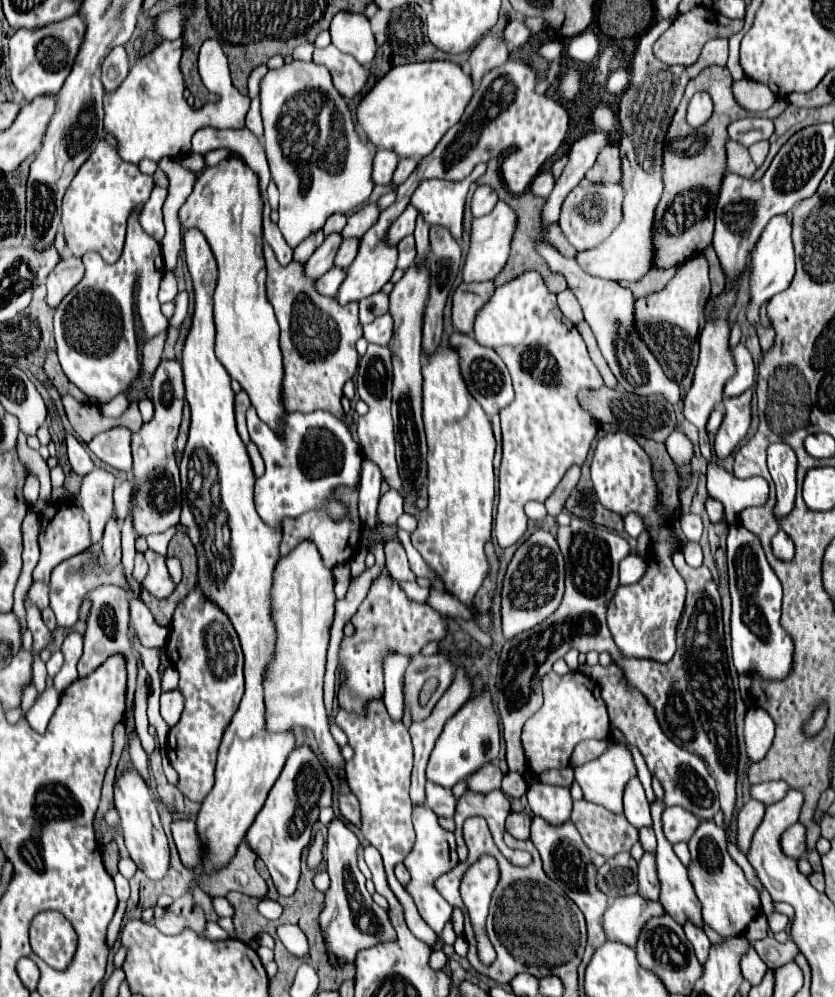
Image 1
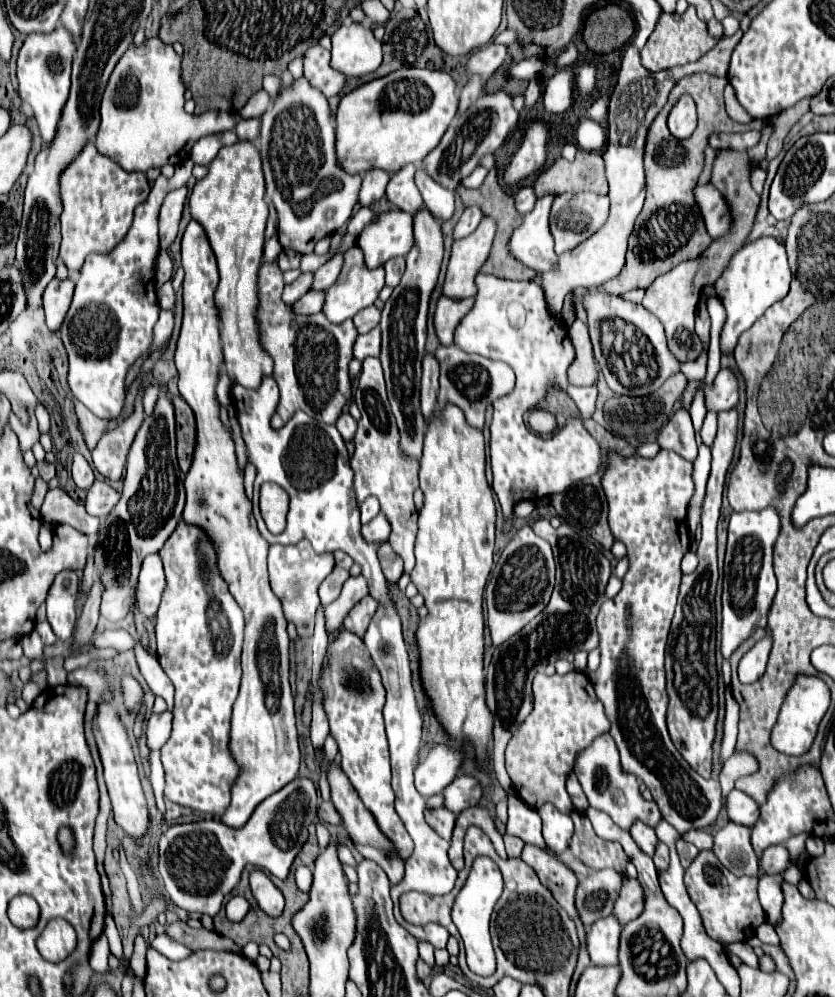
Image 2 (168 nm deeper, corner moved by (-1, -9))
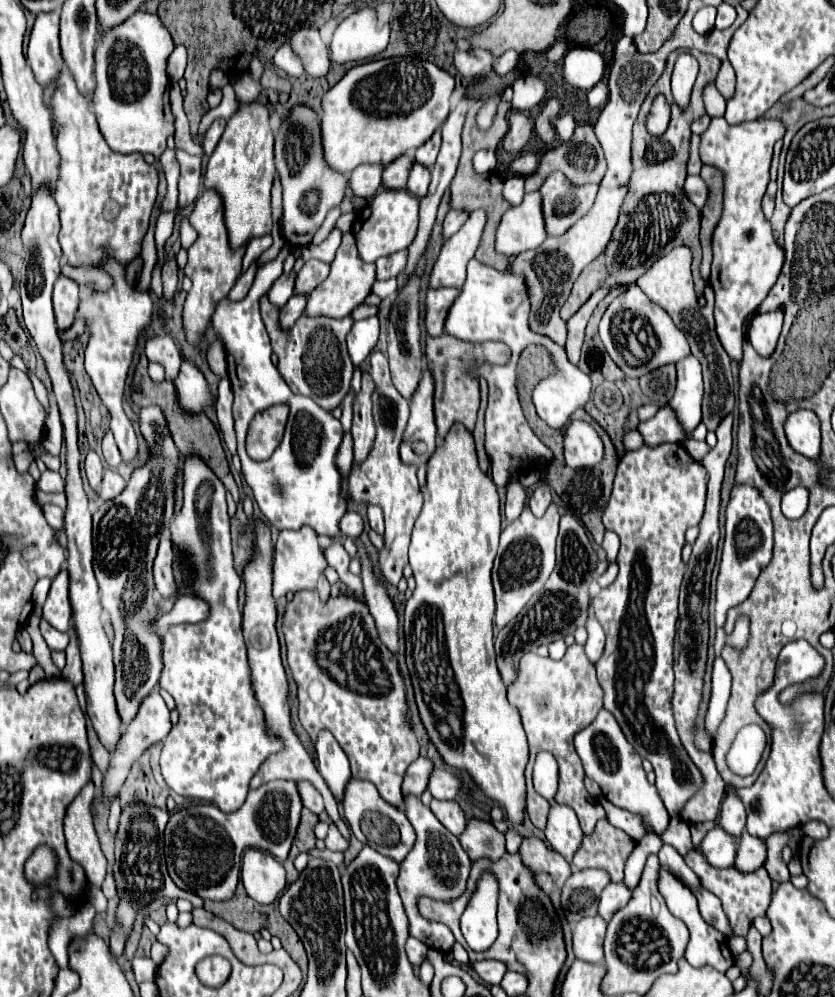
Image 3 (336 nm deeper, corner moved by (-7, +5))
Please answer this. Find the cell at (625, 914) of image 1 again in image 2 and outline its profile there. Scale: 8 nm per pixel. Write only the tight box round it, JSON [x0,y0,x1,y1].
[586,916,622,966]

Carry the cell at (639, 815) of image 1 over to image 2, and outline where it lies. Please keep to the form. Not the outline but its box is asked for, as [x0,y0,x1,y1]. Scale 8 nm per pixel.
[630,822,658,856]

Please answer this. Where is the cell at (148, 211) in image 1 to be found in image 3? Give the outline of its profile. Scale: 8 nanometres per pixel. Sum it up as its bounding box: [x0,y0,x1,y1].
[176,148,200,214]

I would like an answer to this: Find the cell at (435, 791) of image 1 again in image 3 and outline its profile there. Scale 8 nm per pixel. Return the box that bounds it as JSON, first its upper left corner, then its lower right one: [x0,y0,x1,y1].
[430,800,466,836]

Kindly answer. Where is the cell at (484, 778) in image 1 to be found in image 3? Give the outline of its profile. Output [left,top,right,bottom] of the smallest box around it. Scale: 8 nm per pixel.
[428,770,462,800]

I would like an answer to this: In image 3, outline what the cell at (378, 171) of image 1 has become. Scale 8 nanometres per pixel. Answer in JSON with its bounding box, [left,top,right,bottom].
[350,164,384,200]

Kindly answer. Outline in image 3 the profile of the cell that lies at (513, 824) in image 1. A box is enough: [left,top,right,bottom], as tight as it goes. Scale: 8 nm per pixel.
[506,828,522,854]

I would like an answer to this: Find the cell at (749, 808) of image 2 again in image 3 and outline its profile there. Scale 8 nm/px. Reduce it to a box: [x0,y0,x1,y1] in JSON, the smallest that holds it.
[720,786,746,836]

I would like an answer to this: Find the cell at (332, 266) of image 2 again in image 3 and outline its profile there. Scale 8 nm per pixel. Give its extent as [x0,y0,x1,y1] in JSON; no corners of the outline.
[296,260,330,294]

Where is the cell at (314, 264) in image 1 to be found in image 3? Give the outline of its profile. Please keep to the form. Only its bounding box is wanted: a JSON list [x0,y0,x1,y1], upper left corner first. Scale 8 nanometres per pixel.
[268,272,296,306]

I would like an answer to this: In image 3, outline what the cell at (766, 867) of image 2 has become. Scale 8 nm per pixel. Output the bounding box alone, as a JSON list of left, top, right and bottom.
[736,832,766,872]

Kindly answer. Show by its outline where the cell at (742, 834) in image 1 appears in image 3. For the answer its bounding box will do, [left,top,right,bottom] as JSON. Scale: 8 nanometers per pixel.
[700,824,738,868]

